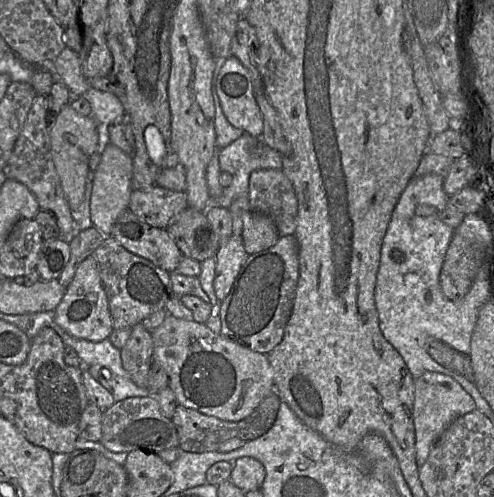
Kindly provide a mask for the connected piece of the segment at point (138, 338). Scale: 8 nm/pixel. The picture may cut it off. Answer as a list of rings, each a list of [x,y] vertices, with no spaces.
[[[141,322],[135,324],[131,329],[130,338],[121,348],[121,360],[130,379],[141,388],[148,388],[152,354],[151,333]]]

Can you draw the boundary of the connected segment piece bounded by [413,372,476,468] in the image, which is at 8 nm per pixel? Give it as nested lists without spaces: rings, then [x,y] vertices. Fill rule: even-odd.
[[[426,372],[415,380],[413,422],[415,428],[415,457],[420,468],[427,460],[435,442],[458,417],[476,410],[472,397],[450,376]]]

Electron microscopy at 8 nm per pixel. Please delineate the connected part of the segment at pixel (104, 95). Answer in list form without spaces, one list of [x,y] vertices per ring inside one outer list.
[[[91,87],[84,96],[91,105],[92,117],[98,131],[98,153],[102,153],[109,144],[109,129],[118,118],[125,115],[124,107],[113,93]]]

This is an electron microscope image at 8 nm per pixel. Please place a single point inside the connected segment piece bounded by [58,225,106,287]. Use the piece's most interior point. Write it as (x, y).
(84, 243)

